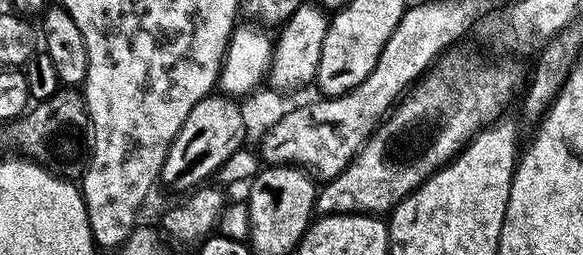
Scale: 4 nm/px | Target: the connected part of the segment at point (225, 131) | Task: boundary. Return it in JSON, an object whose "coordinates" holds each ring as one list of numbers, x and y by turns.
{"coordinates":[[223,94,210,95,190,110,190,118,186,118,182,130,178,130,178,138,174,138,164,168,160,171,160,180,168,183,174,191,184,192,180,194,191,193,207,185,211,181,208,179,211,176,213,179,245,144,241,105]]}

